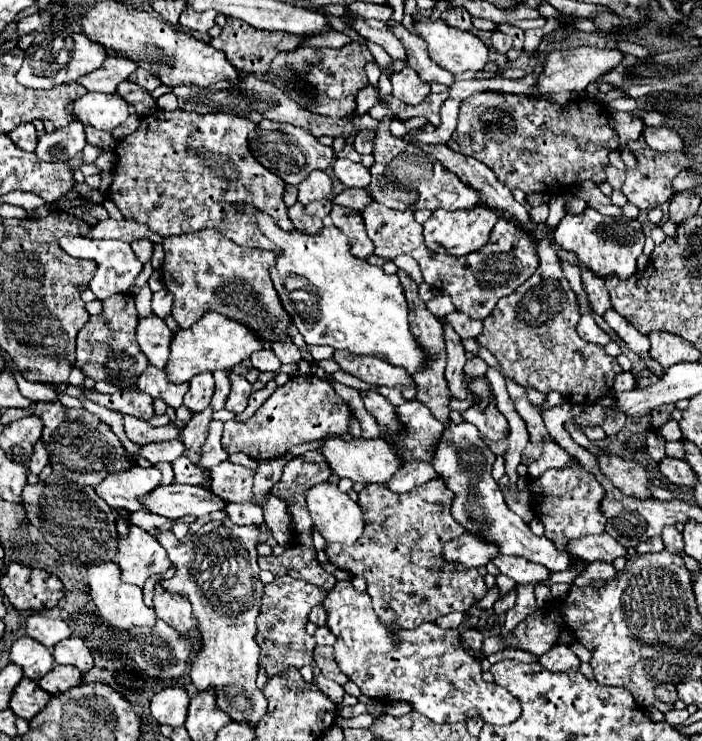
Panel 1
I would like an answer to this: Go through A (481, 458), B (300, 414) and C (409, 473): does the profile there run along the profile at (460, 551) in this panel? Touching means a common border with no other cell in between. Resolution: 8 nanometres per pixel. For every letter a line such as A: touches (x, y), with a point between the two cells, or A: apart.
A: touches (487, 539)
B: apart
C: apart

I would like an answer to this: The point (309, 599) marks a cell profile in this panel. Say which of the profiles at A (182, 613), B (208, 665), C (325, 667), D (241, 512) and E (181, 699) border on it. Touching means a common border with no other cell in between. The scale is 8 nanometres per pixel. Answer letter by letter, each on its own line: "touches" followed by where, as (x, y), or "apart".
A: apart
B: touches (256, 627)
C: touches (312, 655)
D: apart
E: apart

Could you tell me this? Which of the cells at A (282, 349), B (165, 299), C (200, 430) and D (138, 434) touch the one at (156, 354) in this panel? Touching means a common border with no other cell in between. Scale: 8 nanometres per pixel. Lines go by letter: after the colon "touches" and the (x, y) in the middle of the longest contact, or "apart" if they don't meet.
A: apart
B: touches (158, 315)
C: apart
D: apart

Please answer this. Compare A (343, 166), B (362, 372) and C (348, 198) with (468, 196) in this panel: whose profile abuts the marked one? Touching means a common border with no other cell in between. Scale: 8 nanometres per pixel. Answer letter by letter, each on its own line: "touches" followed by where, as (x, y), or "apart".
A: touches (369, 178)
B: apart
C: touches (368, 193)

